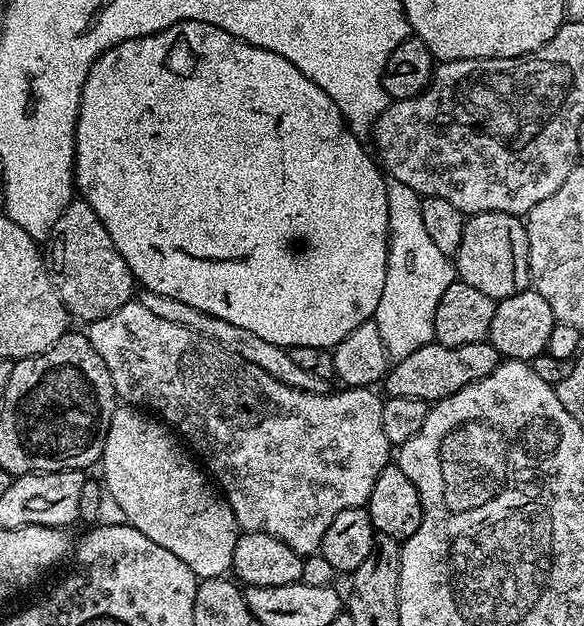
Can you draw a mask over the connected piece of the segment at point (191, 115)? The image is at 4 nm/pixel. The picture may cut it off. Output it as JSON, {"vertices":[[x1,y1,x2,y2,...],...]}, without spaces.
{"vertices":[[181,20,177,24,167,26,167,30,162,32,114,44,91,66,87,74,87,82,83,86,81,109,75,130,73,183,80,199,88,202,91,210,99,214,99,222,103,222,107,234,111,234,111,242,115,242,119,254,123,254,123,262,127,262,127,266,133,272,134,281,144,291,167,294,167,298,175,298,175,302,187,302,187,306,195,306,195,310,203,310,203,314,215,314,215,318,223,318,223,322,232,322,234,326,240,326,243,330,251,330,251,334,265,339,266,342,275,342,275,346,280,348,315,346,332,350,339,342,343,342,343,338,347,338,347,334,351,334,351,330,355,330,355,326,363,326,363,322,376,317,379,298,383,294,383,282,387,282,387,258,389,257,389,219,387,218,387,190,385,189,387,180,378,161,371,155,370,149,368,147,365,149,361,144,364,143,350,130,339,106,335,106,335,102,331,102,331,98,327,98,327,94,323,94,323,90,319,90,319,86,315,86,311,78,307,78,294,64,287,62,287,58,271,50,251,46,238,36,227,34,227,30,217,28,213,24,198,20]]}

